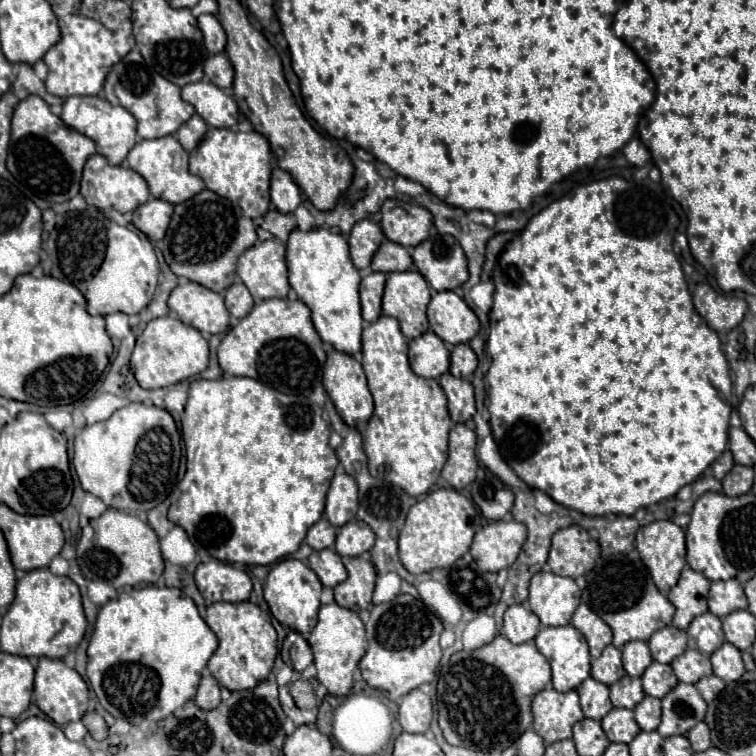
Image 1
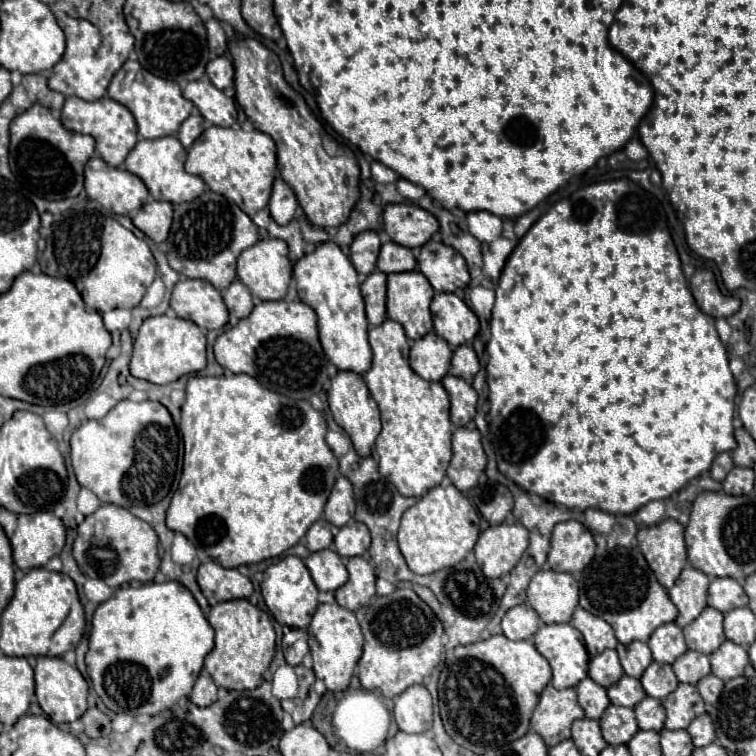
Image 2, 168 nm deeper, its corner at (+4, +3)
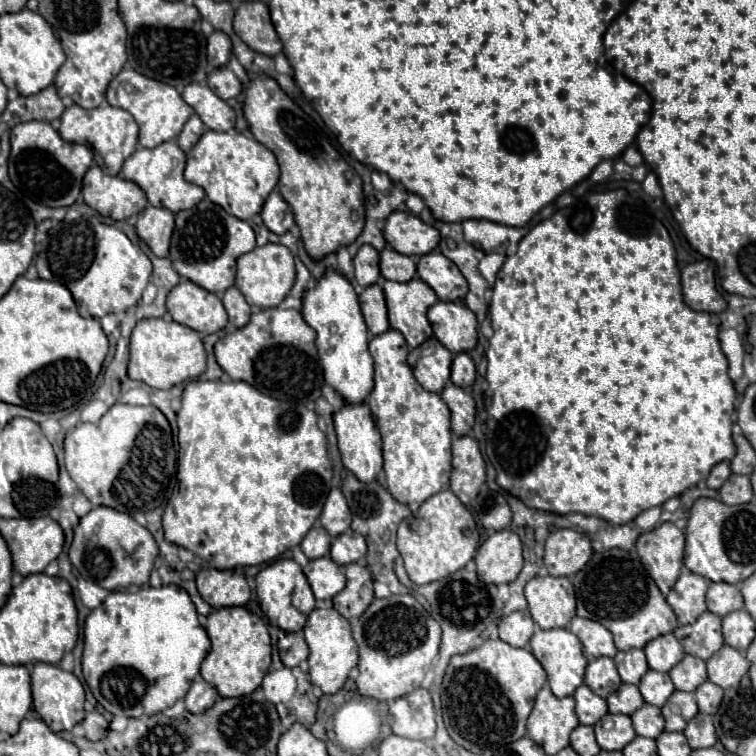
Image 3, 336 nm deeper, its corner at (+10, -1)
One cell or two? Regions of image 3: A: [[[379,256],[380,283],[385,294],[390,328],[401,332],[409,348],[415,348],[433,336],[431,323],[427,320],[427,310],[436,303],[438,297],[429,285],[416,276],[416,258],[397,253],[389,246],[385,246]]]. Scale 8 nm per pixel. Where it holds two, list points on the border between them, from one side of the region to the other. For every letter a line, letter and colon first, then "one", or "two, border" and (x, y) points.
A: two, border (416, 276), (403, 281), (381, 279)

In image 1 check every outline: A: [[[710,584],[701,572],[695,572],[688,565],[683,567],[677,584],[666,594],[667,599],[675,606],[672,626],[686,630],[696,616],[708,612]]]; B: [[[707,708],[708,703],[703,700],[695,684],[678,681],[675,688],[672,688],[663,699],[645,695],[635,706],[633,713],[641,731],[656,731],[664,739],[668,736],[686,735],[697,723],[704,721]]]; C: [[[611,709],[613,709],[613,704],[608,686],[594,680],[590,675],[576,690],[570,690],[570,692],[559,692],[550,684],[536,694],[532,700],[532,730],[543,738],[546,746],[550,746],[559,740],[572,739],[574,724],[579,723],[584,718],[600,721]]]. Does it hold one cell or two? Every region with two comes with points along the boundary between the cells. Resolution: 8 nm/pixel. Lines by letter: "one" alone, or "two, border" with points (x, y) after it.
A: one
B: two, border (661, 699), (661, 715), (656, 730)
C: two, border (576, 690), (580, 710), (584, 717)

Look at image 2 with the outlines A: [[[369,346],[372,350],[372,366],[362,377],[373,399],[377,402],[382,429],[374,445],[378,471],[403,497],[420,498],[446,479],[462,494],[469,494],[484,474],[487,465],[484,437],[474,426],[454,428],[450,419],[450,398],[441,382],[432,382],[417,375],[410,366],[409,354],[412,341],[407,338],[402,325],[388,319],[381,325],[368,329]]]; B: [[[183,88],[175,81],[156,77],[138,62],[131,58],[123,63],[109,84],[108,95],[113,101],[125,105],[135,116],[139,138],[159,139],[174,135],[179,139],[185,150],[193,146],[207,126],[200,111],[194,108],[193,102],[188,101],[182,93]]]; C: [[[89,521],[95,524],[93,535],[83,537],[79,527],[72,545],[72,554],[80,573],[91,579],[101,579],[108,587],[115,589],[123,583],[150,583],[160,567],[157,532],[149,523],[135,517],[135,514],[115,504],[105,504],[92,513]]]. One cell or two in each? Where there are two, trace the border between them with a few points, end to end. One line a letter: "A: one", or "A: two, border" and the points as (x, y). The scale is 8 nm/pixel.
A: two, border (454, 428), (451, 436), (452, 457), (446, 469), (446, 478)
B: two, border (193, 107), (178, 126), (176, 135)
C: one

